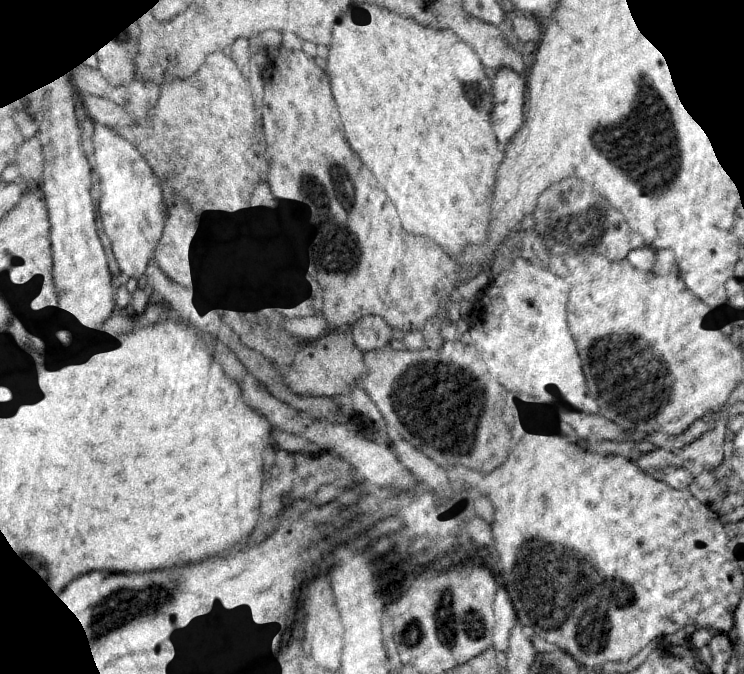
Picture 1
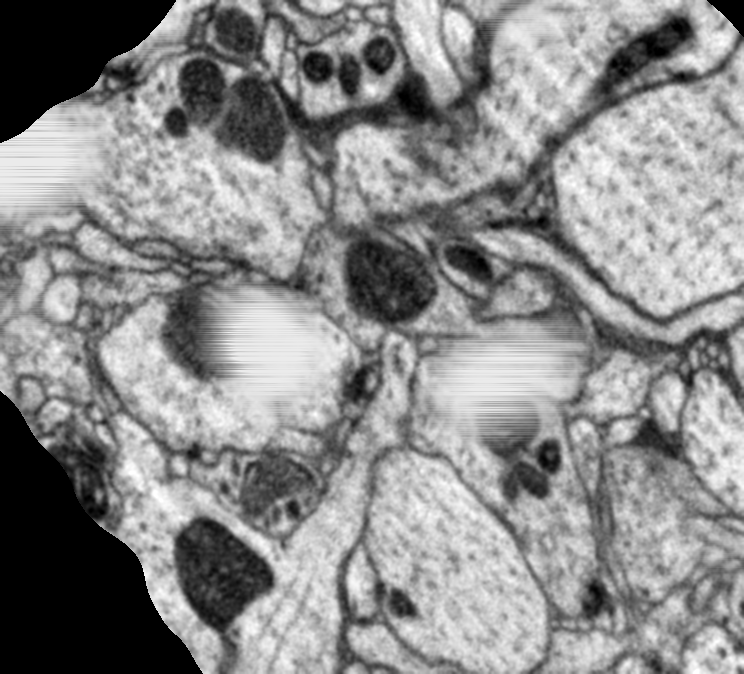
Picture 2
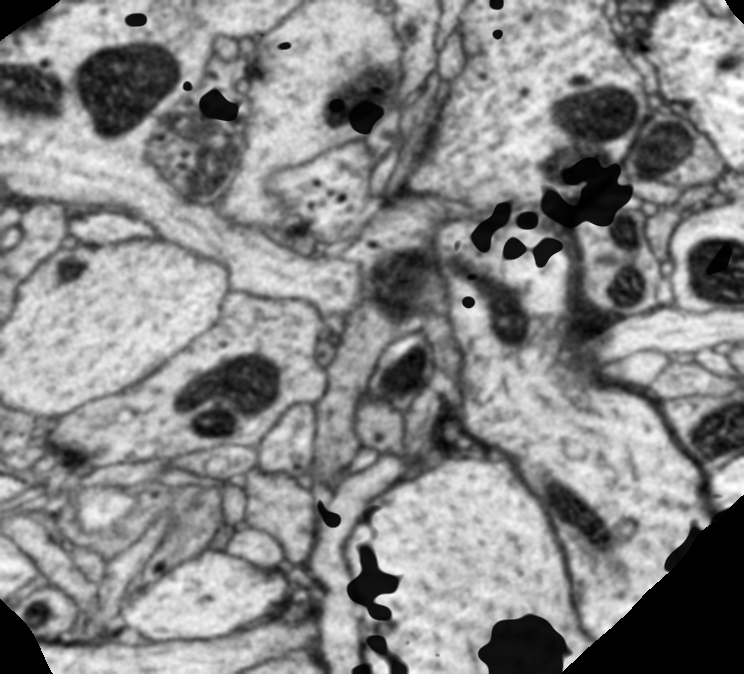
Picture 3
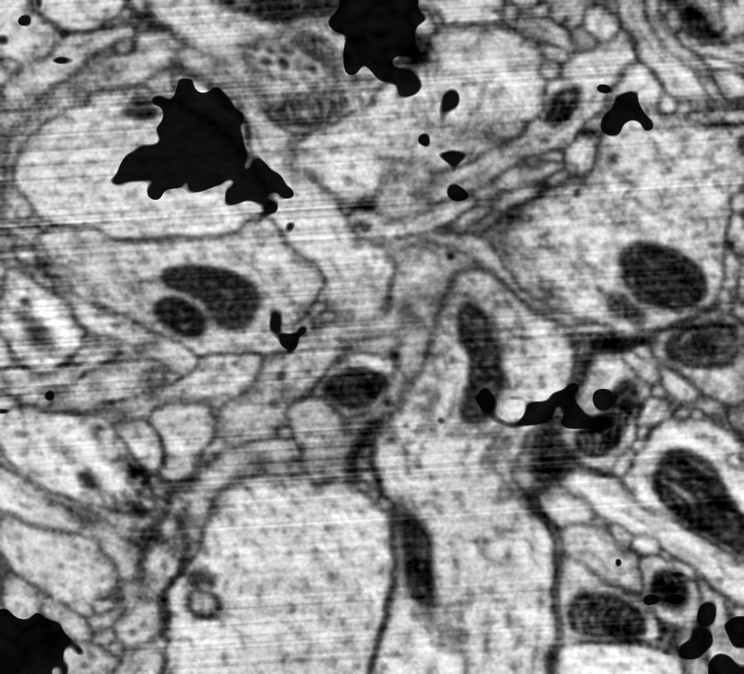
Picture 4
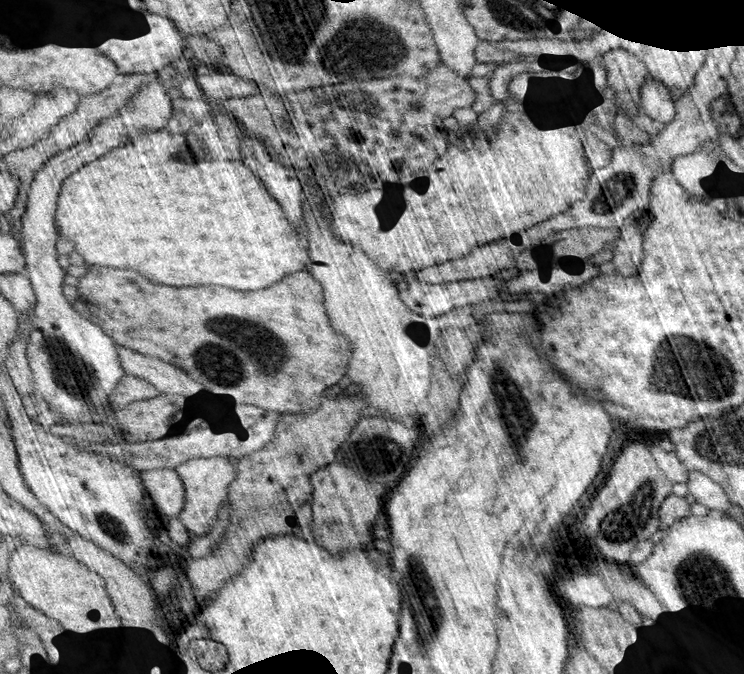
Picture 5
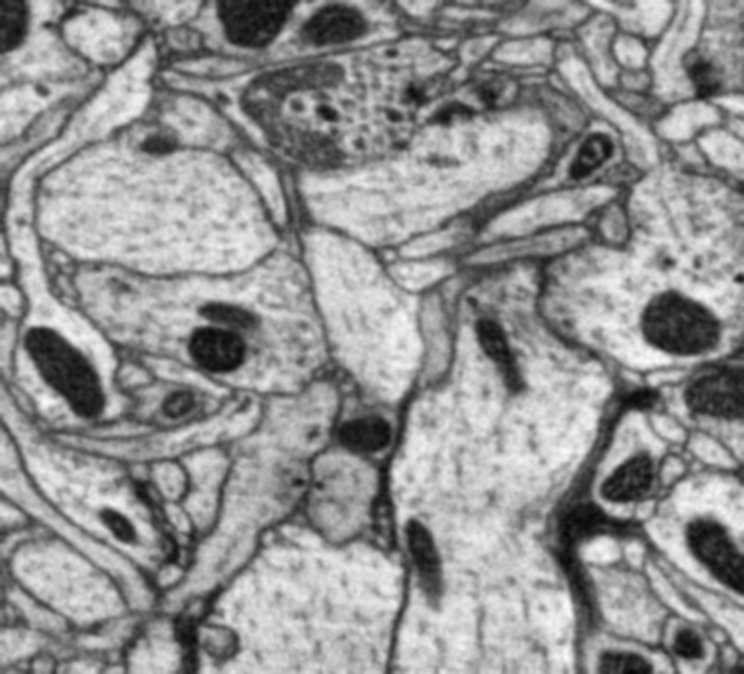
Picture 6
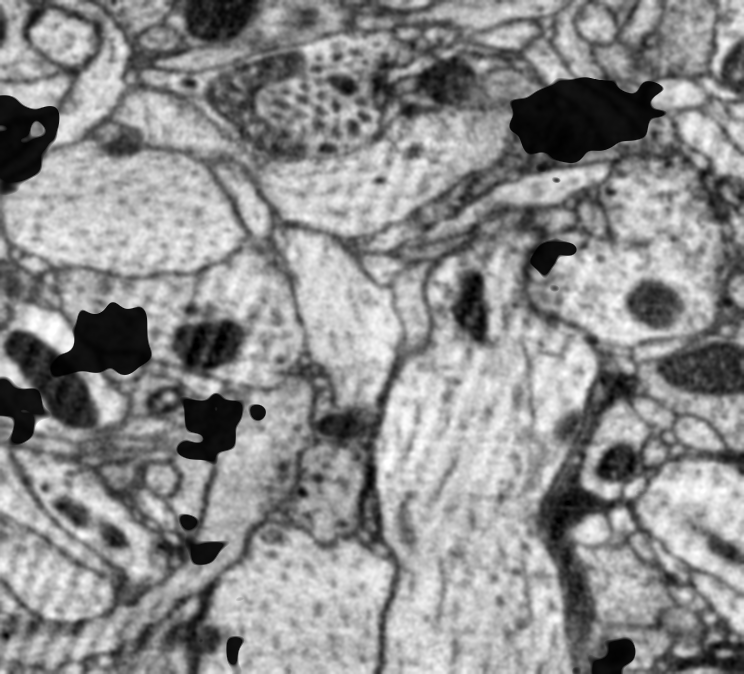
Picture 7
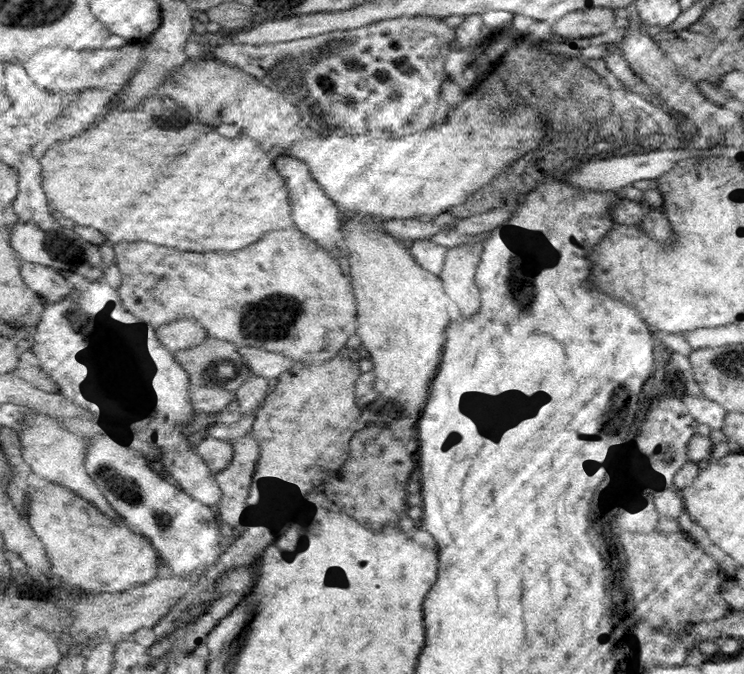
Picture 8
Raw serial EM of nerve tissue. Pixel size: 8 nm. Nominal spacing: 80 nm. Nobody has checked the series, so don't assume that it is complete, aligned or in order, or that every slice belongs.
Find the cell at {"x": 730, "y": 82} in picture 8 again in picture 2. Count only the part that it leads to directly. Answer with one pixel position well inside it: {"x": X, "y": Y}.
{"x": 93, "y": 242}

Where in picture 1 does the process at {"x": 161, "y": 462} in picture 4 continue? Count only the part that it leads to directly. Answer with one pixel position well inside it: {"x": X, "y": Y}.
{"x": 207, "y": 125}

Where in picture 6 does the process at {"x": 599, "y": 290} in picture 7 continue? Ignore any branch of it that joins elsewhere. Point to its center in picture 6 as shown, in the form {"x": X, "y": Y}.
{"x": 677, "y": 296}

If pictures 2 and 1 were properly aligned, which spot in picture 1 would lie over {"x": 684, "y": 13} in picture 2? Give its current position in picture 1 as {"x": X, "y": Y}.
{"x": 104, "y": 632}

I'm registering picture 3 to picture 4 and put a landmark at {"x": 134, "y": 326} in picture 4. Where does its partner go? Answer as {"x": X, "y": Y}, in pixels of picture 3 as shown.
{"x": 183, "y": 456}

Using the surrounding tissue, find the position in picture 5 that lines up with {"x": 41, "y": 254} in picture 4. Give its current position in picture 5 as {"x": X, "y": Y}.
{"x": 81, "y": 290}

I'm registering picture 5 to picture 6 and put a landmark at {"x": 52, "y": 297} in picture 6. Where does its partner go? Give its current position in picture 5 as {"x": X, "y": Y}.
{"x": 65, "y": 301}

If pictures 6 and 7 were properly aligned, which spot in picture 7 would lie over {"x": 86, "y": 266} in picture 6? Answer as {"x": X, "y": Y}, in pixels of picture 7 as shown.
{"x": 62, "y": 268}

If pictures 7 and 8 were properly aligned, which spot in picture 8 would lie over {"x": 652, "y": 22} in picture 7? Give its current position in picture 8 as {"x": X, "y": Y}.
{"x": 715, "y": 14}

